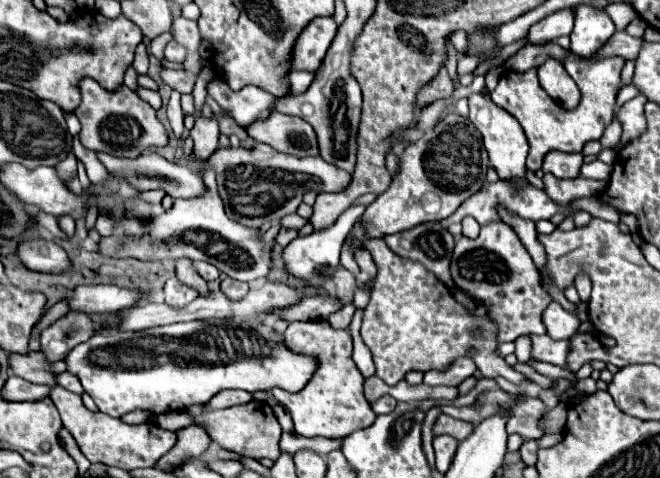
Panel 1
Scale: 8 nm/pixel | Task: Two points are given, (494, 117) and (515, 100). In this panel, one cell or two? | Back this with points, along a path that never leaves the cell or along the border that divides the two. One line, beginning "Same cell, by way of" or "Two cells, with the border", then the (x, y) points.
Two cells, with the border (491, 93), (492, 100), (501, 109), (507, 110), (512, 114), (522, 125), (529, 144), (526, 160), (527, 169)

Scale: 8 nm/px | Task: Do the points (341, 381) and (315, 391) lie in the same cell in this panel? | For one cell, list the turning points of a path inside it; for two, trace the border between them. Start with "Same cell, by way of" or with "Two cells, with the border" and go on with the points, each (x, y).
Same cell, by way of (322, 384)

